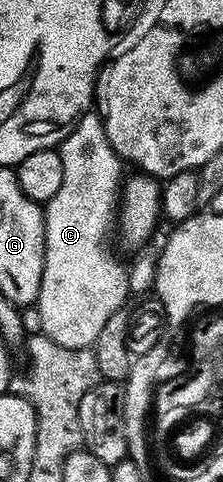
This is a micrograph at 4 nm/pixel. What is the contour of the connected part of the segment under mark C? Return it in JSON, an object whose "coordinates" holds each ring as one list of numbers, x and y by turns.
{"coordinates":[[86,112,73,123,59,153,63,160,63,184,59,184,59,192,44,207,45,267,35,308,42,317,42,334,63,348,83,349,94,345,107,320,126,305,125,297,131,294,126,263,109,251,109,226,111,230,115,222,115,207,123,185,123,162,111,148,105,121,96,112]]}

